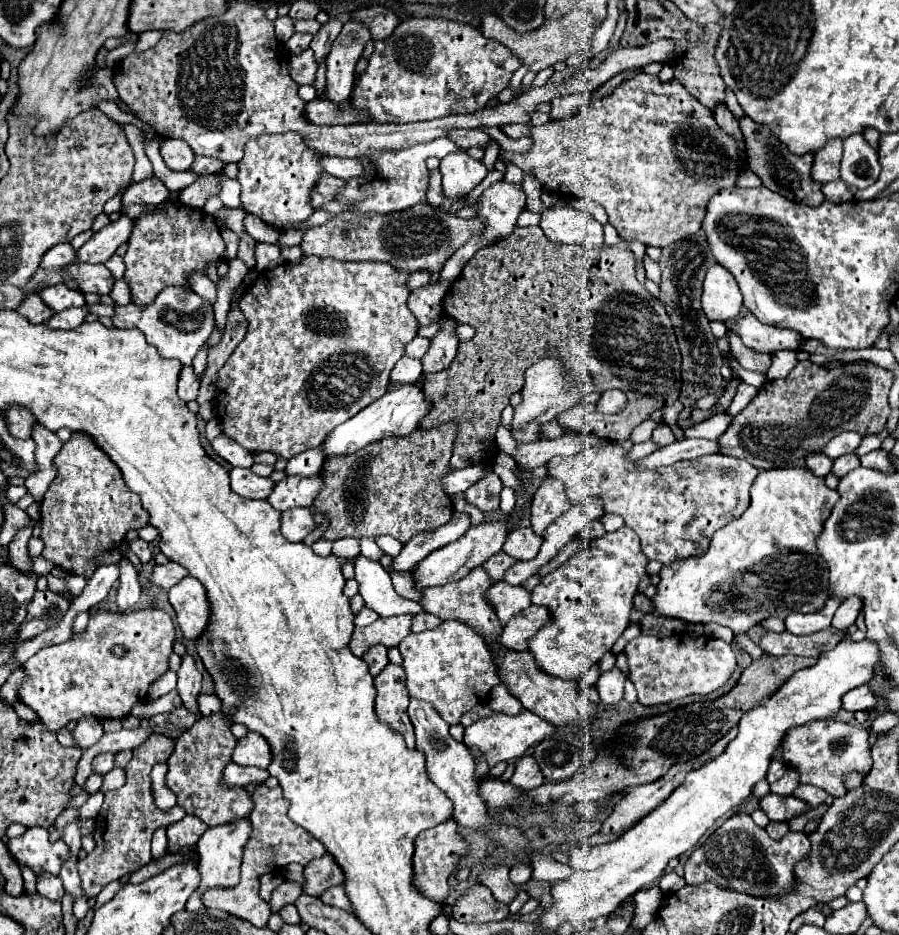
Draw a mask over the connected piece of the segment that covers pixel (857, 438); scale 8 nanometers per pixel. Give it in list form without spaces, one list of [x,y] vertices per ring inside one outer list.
[[[841,432],[839,436],[835,436],[825,448],[817,450],[827,454],[829,458],[839,458],[841,454],[851,454],[855,452],[863,442],[863,436],[859,432]]]

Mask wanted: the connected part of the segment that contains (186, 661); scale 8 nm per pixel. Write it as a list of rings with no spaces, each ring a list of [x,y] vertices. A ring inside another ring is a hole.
[[[189,654],[183,656],[183,664],[177,670],[177,676],[179,676],[177,692],[179,692],[181,700],[183,700],[183,706],[189,712],[193,712],[195,716],[201,716],[199,706],[197,706],[197,698],[201,694],[201,674],[197,672],[195,660]]]

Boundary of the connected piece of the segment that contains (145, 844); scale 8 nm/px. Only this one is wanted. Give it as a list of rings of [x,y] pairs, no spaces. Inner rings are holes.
[[[151,734],[141,746],[133,750],[133,758],[125,766],[127,782],[119,790],[111,790],[105,794],[105,802],[95,820],[95,848],[89,852],[89,856],[77,862],[87,898],[97,896],[109,882],[127,876],[151,862],[153,832],[159,828],[167,828],[185,816],[185,810],[181,806],[173,806],[171,810],[159,810],[151,794],[151,768],[157,762],[167,762],[173,750],[175,740],[163,734]]]

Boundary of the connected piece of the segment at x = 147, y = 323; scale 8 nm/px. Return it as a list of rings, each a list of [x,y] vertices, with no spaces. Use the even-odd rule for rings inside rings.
[[[165,288],[147,308],[139,308],[135,304],[115,306],[115,314],[111,320],[117,328],[139,328],[147,336],[147,342],[157,346],[161,356],[177,358],[185,366],[191,366],[197,350],[207,342],[215,324],[213,304],[201,300],[195,292],[187,292],[181,288]]]

